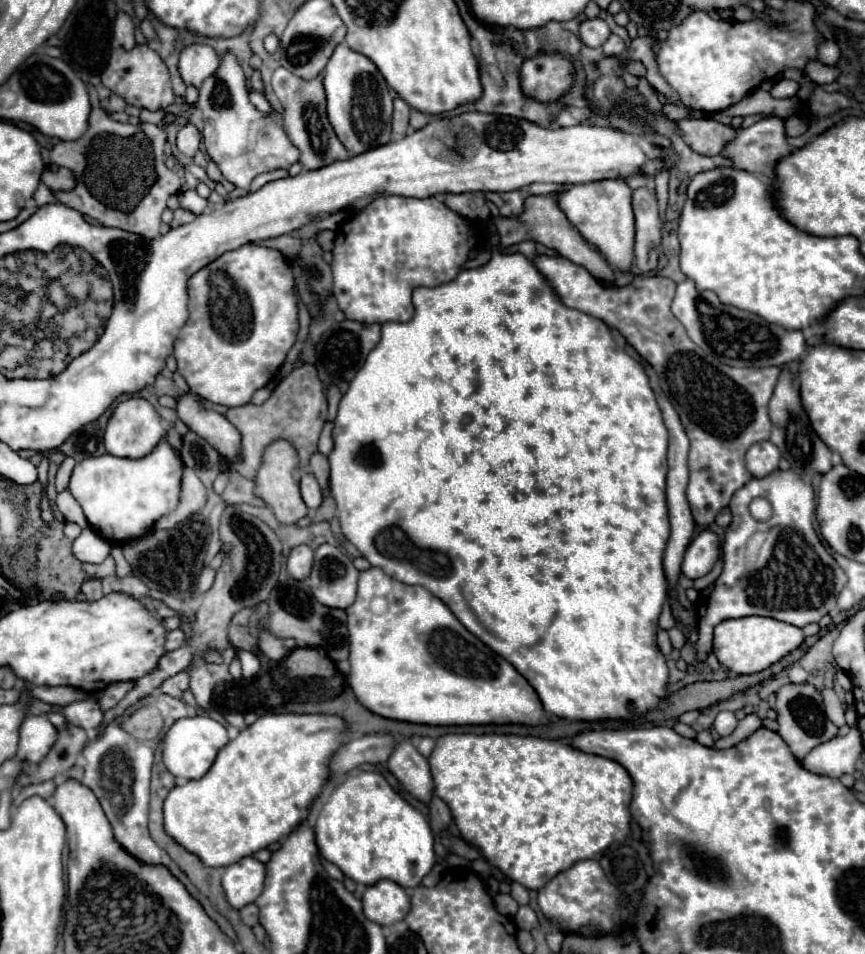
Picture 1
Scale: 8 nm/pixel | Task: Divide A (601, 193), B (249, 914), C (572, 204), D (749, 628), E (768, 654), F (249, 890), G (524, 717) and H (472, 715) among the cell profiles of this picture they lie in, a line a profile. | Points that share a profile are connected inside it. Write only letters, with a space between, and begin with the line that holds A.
A C
B
D E
F
G H

